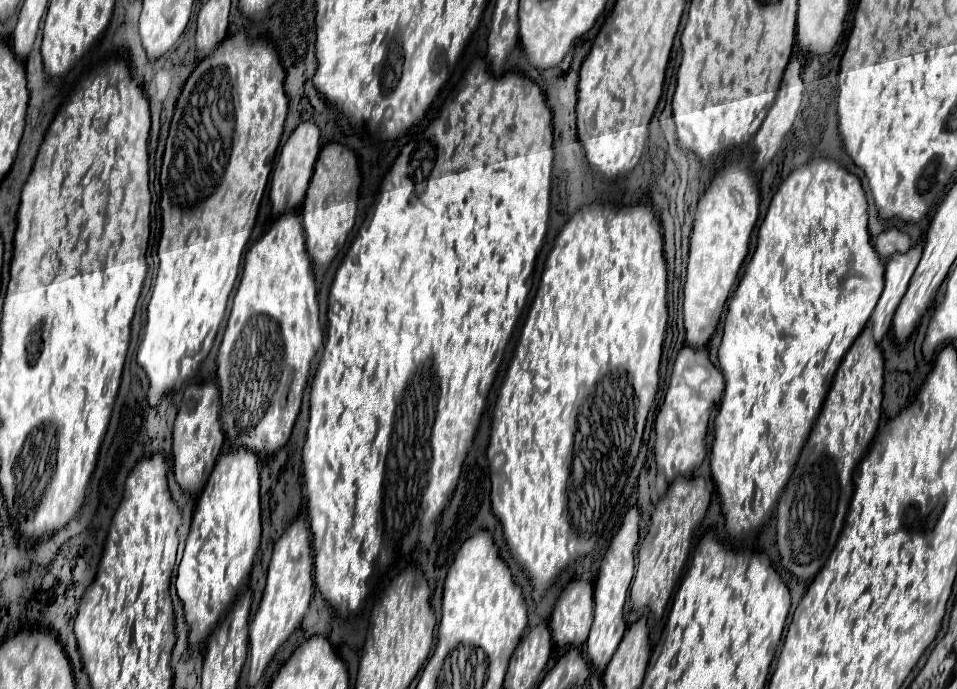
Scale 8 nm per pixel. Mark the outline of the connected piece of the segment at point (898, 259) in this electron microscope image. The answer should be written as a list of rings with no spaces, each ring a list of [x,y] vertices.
[[[916,244],[912,246],[908,252],[900,254],[896,252],[896,256],[888,258],[886,264],[886,284],[884,284],[884,292],[870,316],[872,322],[872,336],[876,342],[882,340],[882,336],[888,332],[892,316],[908,288],[908,282],[920,262],[922,256],[922,246]]]

